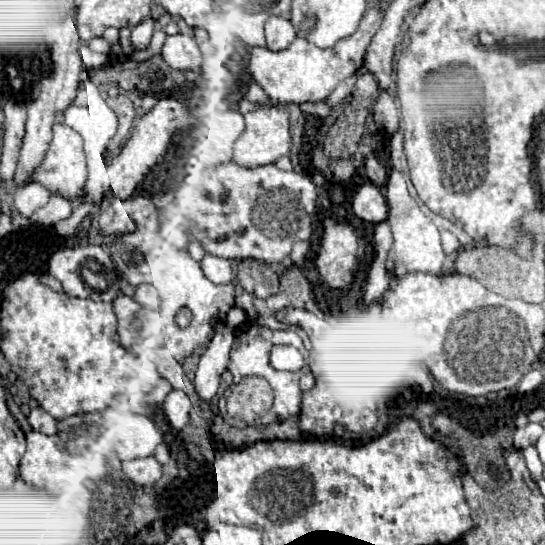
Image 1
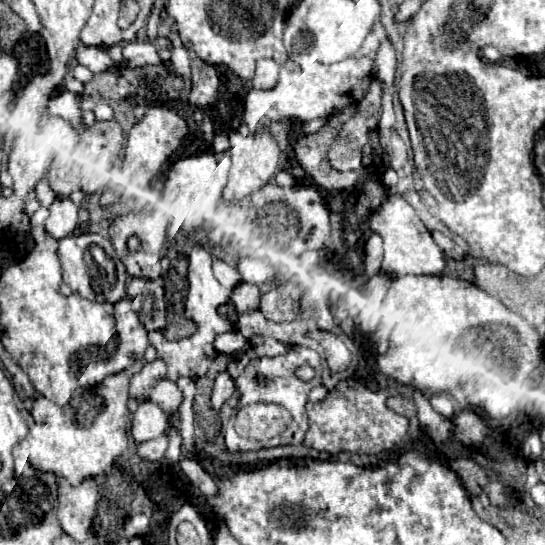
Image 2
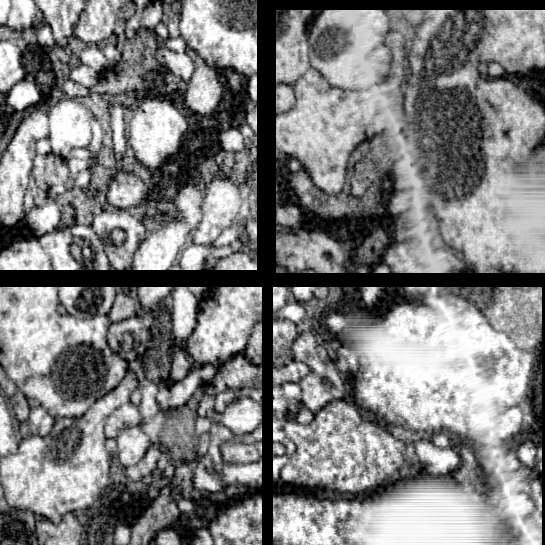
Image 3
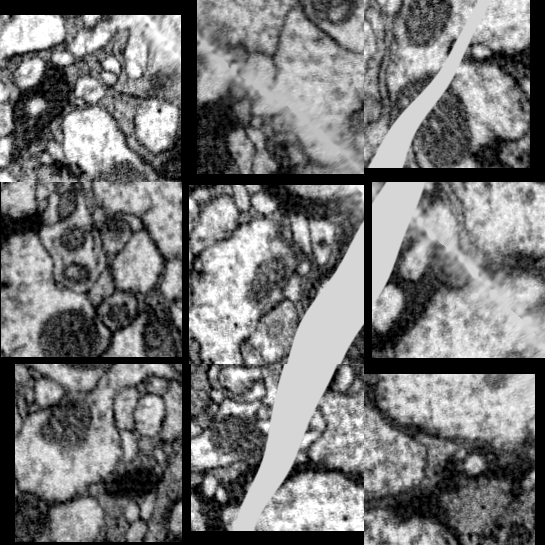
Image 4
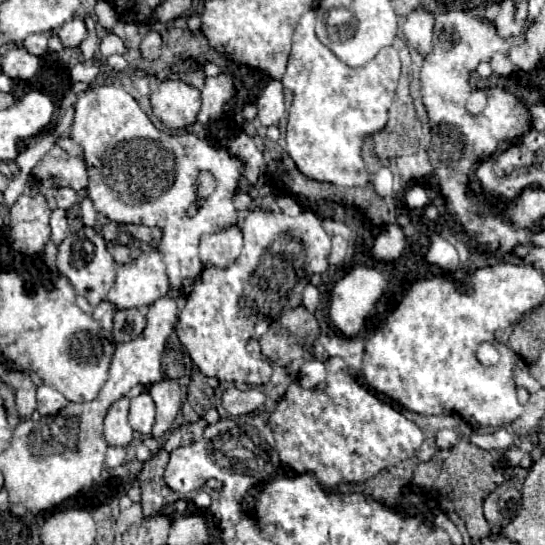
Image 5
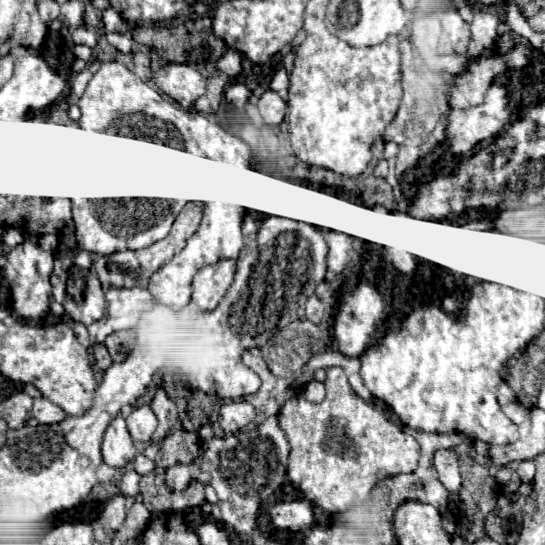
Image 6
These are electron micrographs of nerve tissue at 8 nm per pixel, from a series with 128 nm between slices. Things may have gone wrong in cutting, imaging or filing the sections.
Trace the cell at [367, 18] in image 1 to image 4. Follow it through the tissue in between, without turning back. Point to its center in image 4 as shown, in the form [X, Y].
[325, 85]

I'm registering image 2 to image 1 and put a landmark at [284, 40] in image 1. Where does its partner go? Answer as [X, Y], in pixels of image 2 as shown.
[273, 70]

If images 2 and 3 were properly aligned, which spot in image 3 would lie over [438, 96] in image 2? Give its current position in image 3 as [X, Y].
[439, 110]

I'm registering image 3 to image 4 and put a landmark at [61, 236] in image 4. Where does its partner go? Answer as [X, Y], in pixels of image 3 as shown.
[60, 251]

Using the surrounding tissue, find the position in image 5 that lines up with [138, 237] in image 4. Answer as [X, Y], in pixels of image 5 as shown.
[152, 246]

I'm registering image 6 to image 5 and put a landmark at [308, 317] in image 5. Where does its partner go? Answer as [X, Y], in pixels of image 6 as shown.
[306, 325]

